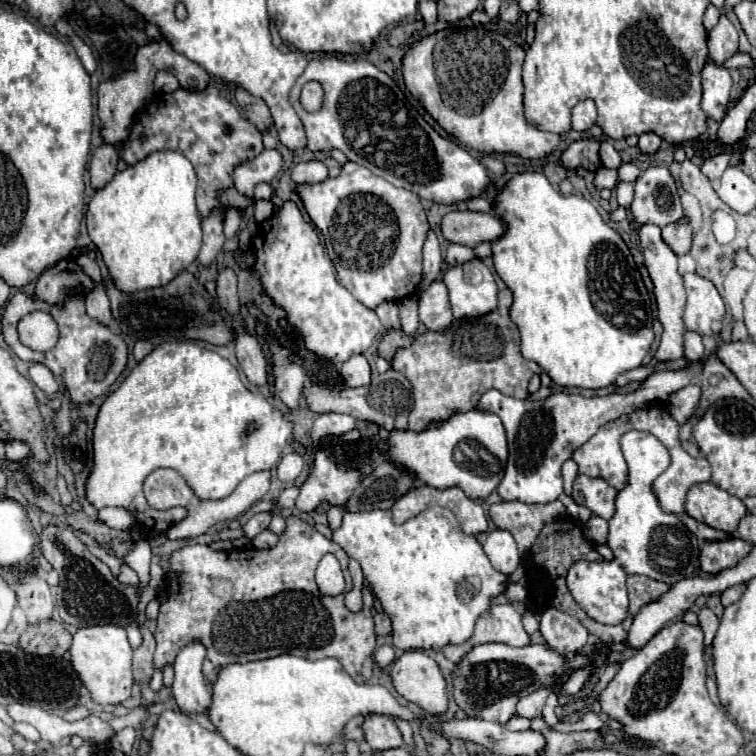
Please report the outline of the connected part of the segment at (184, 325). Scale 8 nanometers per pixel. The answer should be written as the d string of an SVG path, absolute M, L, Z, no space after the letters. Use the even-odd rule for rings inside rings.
M184 270L166 286L138 292L124 292L114 284L114 280L108 280L106 290L110 298L110 310L118 328L136 340L150 340L152 344L202 340L214 346L226 346L236 338L236 332L228 324L226 316L222 320L222 312L218 310L216 302L192 272Z

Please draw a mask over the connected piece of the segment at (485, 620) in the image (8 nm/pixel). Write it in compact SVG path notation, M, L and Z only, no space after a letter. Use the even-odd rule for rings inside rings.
M492 604L478 620L474 634L464 644L444 646L444 656L458 662L472 646L486 642L502 642L508 646L528 646L530 636L522 628L522 616L514 604Z

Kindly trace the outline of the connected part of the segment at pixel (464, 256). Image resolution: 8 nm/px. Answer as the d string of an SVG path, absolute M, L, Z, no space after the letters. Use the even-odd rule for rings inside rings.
M450 244L448 250L446 250L444 262L446 262L448 266L456 266L456 264L464 264L464 262L468 262L468 260L472 260L472 258L474 258L472 248L462 246L462 244Z

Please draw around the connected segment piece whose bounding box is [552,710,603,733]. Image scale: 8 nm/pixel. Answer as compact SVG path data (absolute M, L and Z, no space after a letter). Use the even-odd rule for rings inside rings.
M593 711L585 712L581 719L576 723L558 722L552 729L565 733L573 731L593 730L598 731L603 726L603 722L599 715Z

